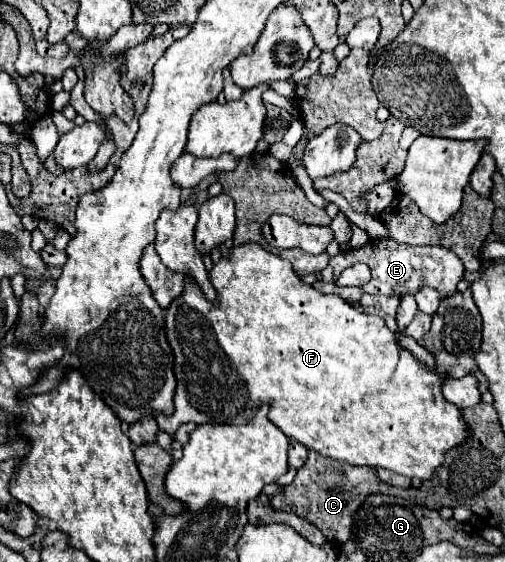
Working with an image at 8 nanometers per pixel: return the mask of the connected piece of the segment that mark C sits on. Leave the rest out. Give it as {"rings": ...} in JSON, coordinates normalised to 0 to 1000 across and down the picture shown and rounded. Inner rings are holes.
{"rings":[[[614,802],[606,824],[590,835],[586,852],[574,863],[566,863],[554,877],[539,881],[539,902],[550,909],[582,909],[594,920],[606,920],[626,938],[634,938],[646,963],[677,970],[693,959],[701,913],[729,881],[737,877],[796,881],[796,874],[800,870],[756,859],[737,831],[701,831],[689,824],[638,813],[626,802]]]}

